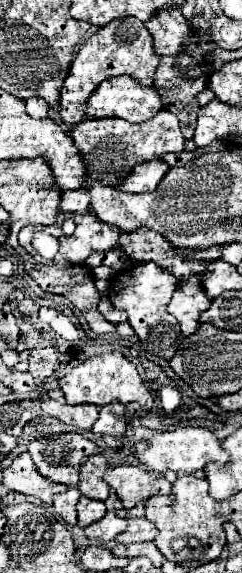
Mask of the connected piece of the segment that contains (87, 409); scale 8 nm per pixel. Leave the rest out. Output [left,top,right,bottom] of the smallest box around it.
[40,399,100,431]

